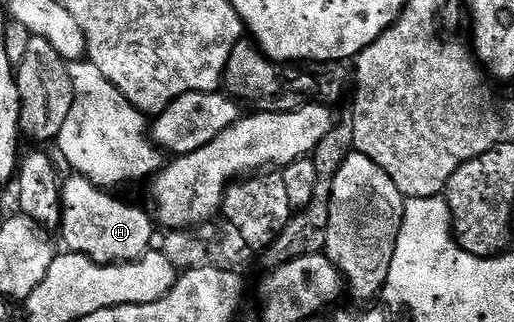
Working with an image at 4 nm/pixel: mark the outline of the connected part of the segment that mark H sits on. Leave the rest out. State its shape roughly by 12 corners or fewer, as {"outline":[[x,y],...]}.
{"outline":[[86,177],[61,182],[67,250],[137,261],[156,222]]}

